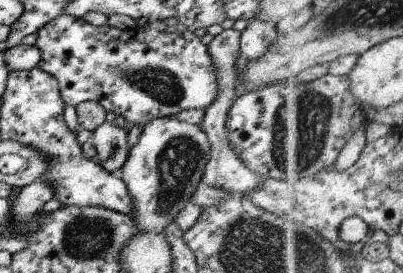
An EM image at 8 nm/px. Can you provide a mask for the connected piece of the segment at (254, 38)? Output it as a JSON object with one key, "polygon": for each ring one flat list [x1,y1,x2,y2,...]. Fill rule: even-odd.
{"polygon":[[252,19,239,32,239,53,248,60,256,59,277,36,275,24,269,21]]}

